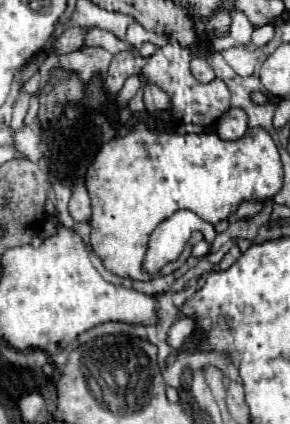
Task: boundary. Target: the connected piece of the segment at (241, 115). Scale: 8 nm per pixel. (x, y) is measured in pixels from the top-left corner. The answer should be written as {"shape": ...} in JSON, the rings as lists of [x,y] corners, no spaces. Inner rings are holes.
{"shape":[[[229,108],[217,122],[217,134],[223,140],[239,140],[247,132],[247,114],[241,108]]]}

